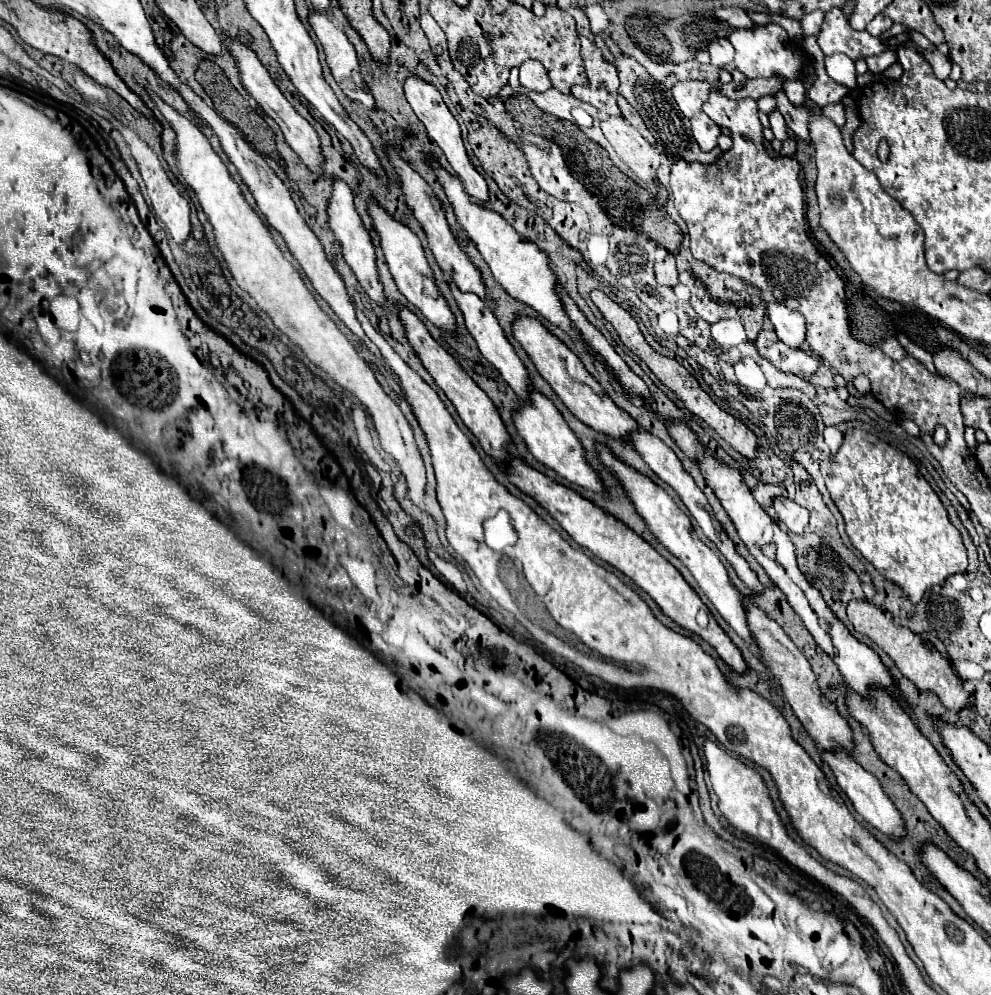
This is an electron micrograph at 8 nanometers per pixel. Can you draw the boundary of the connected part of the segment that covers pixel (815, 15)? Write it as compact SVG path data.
M814 10L814 12L810 12L810 14L806 14L802 20L800 20L800 24L802 24L802 28L804 28L804 34L818 34L820 32L820 26L822 26L822 22L824 22L824 12L822 10Z

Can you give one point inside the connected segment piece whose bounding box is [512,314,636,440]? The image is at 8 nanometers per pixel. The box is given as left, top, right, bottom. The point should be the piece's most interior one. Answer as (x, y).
(558, 365)

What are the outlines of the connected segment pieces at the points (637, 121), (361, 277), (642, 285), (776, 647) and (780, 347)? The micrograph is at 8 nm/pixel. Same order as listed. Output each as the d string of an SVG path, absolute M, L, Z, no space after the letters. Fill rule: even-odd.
M618 96L618 108L622 110L622 116L624 116L624 120L628 122L628 124L632 124L648 142L650 142L650 132L648 132L648 128L646 128L646 124L644 124L644 120L638 116L638 112L626 102L626 98L624 96Z
M334 178L332 180L332 194L328 198L328 226L330 230L334 232L334 236L338 238L340 242L340 248L342 248L342 256L346 260L346 264L354 270L360 286L364 288L364 292L378 304L384 304L384 294L382 294L382 284L378 282L378 270L376 270L376 256L374 256L374 246L370 242L370 236L360 220L360 216L356 214L356 208L354 208L354 196L352 196L352 190L348 188L348 184L344 180L338 180Z
M528 100L528 132L544 136L556 142L564 154L564 160L572 174L580 180L582 186L588 188L592 196L600 192L600 232L610 240L610 260L608 270L612 276L632 290L652 312L664 310L678 310L678 298L674 296L672 288L658 286L654 278L654 252L658 246L666 250L680 250L682 232L666 214L664 206L656 202L656 198L632 184L626 174L622 174L608 158L608 152L588 136L588 132L580 132L572 120L556 120L556 116L548 116L548 112L540 112L532 100Z
M744 596L744 608L748 618L748 630L754 640L754 652L758 654L760 662L766 666L766 670L774 676L778 686L784 692L784 700L792 706L796 718L802 722L806 732L826 750L832 750L834 746L844 746L846 750L852 750L852 732L846 724L846 720L836 712L836 706L826 700L826 696L820 694L816 676L804 658L804 654L792 644L792 640L784 634L784 630L762 610L758 608L752 598Z
M762 330L756 338L756 348L760 356L764 356L768 362L772 362L780 372L796 374L796 376L814 376L820 360L810 358L810 354L804 354L804 350L790 348L782 340L778 340L776 332L772 330Z

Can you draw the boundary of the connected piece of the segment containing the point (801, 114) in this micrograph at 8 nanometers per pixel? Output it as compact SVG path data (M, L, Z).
M782 90L776 94L776 108L782 112L786 126L796 134L796 138L804 140L806 144L812 144L810 132L808 132L808 120L810 120L808 108L806 106L800 106L800 108L792 106Z

